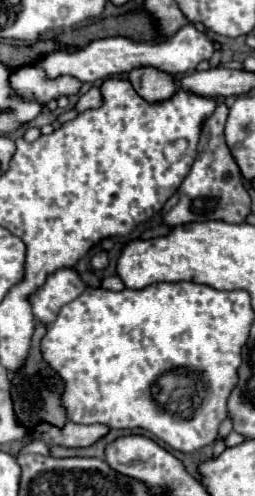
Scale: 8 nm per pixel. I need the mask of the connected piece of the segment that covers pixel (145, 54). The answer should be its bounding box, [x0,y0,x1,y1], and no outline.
[33,24,219,82]

